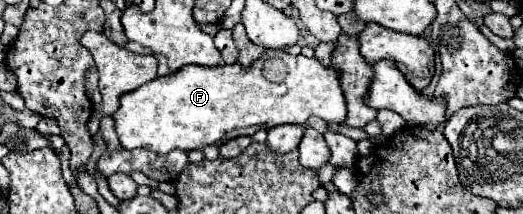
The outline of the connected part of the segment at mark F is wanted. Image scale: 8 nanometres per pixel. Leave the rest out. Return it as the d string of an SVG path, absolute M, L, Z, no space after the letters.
M282 50L264 52L252 66L242 64L222 64L214 68L202 66L182 66L180 70L154 78L146 86L124 94L120 98L120 108L112 116L116 122L116 134L124 148L146 148L158 154L170 150L194 150L208 144L222 144L238 136L252 136L258 130L270 130L280 124L306 124L310 116L322 118L326 124L342 124L346 120L346 100L340 88L340 72L330 64L324 66L316 58L290 56Z

